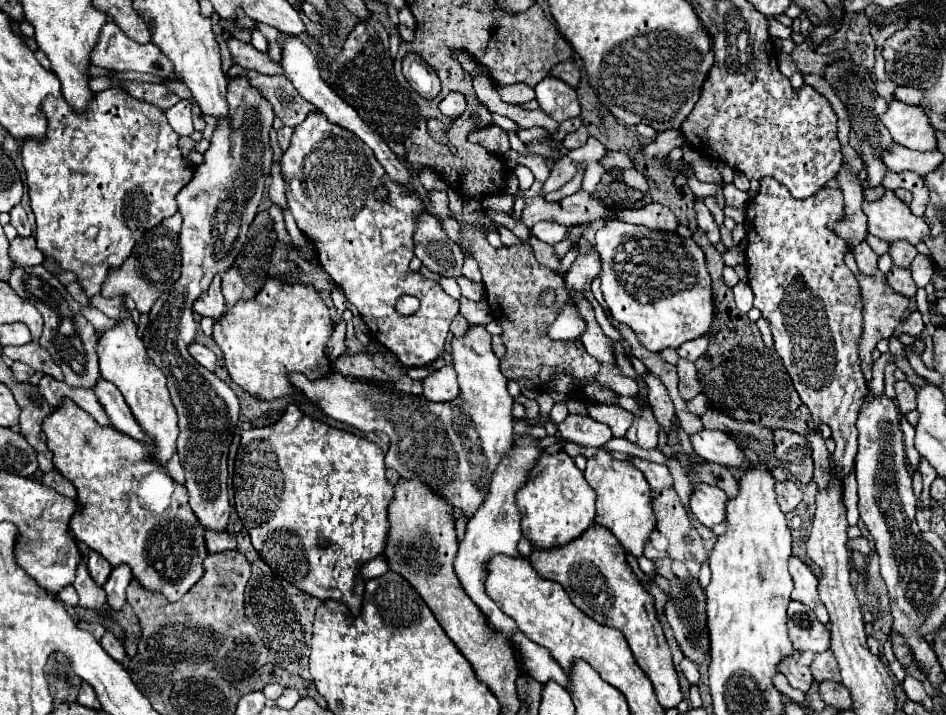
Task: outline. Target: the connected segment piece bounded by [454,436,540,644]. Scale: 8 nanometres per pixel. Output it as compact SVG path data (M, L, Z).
M520 436L514 442L514 448L510 450L510 454L506 454L504 462L498 464L498 470L494 472L492 484L490 484L490 492L484 500L484 504L478 508L478 512L468 520L466 526L466 536L458 546L458 556L454 562L454 570L460 578L460 584L464 588L464 592L470 596L470 600L480 608L480 612L486 616L486 622L490 626L490 630L502 634L510 644L514 638L514 632L518 632L518 626L512 618L508 618L486 594L486 576L488 576L488 564L492 562L494 556L498 554L506 554L510 558L518 558L518 542L522 538L522 530L520 530L520 514L514 502L514 494L518 490L518 486L522 486L522 482L526 482L526 474L530 470L530 466L534 466L536 458L540 454L538 448L538 440L532 436Z

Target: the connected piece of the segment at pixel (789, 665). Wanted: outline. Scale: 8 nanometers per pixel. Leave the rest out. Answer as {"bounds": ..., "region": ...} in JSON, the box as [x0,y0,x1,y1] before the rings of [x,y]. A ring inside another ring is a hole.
{"bounds":[782,652,812,692],"region":[[[794,652],[790,658],[786,658],[786,662],[782,662],[782,674],[788,678],[792,688],[808,692],[808,688],[812,684],[812,674],[810,674],[808,666],[802,666],[798,662],[798,652]]]}

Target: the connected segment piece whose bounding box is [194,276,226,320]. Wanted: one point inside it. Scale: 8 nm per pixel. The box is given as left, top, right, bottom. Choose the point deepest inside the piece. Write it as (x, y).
(211, 304)

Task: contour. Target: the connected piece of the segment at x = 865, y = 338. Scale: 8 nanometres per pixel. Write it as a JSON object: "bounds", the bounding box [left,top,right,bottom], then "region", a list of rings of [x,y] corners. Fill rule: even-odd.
{"bounds":[858,272,908,382],"region":[[[880,272],[876,276],[860,274],[858,284],[862,290],[862,300],[864,300],[864,334],[862,334],[862,342],[860,342],[860,358],[862,358],[862,372],[864,372],[866,380],[870,382],[870,378],[872,378],[872,350],[876,348],[876,342],[880,338],[890,338],[894,334],[894,330],[908,306],[908,298],[894,292],[886,284],[886,278]]]}

